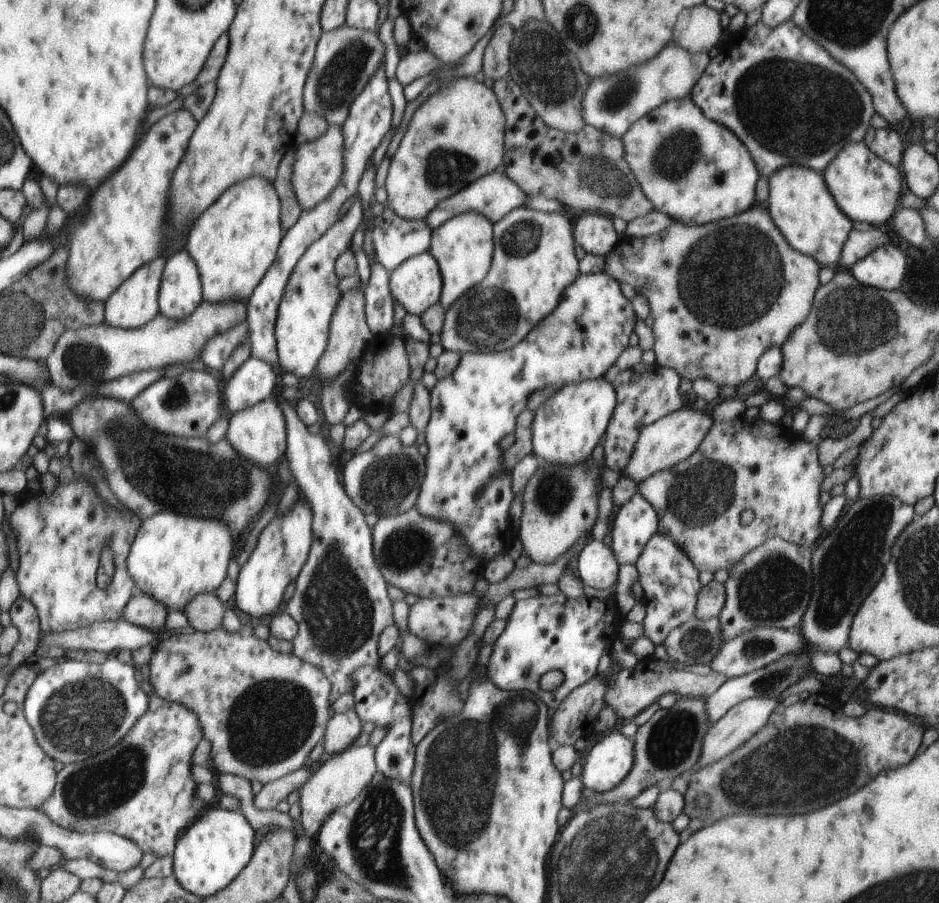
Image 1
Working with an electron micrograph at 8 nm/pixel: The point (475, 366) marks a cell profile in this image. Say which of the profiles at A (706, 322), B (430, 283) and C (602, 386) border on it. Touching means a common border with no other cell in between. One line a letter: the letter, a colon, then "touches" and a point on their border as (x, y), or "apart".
A: touches (611, 276)
B: apart
C: touches (581, 381)

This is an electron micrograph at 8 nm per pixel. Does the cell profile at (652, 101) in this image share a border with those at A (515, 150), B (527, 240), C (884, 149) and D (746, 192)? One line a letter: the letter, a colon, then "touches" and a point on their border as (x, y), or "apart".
A: touches (603, 130)
B: apart
C: apart
D: touches (652, 110)

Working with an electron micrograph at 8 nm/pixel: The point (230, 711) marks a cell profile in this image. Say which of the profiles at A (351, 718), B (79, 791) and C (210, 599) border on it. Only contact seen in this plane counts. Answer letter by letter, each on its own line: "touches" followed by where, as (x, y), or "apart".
A: touches (326, 728)
B: touches (185, 707)
C: touches (208, 630)

